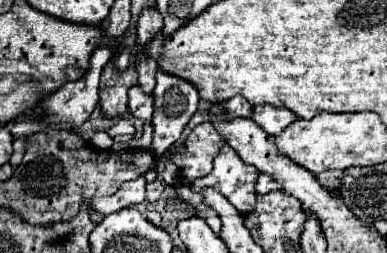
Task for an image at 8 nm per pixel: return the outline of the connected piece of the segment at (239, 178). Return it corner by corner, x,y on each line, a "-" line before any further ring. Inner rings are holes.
224,142
220,154
214,158
214,168
208,176
198,178
190,184
192,192
202,194
204,188
216,188
226,200
242,214
250,214
256,204
256,182
258,172
254,166
244,164
234,148

